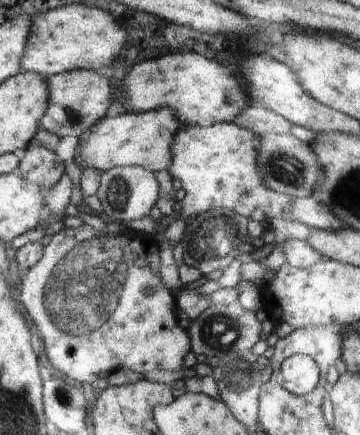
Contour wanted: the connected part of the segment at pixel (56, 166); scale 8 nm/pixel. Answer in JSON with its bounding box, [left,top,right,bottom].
[21,144,65,189]

